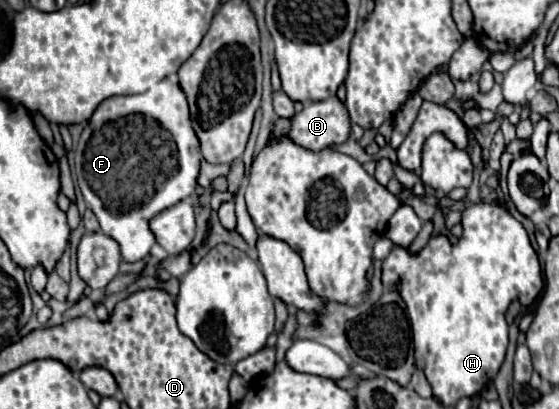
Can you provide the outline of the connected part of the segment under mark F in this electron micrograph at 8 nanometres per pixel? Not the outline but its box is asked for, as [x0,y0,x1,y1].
[75,78,199,262]

